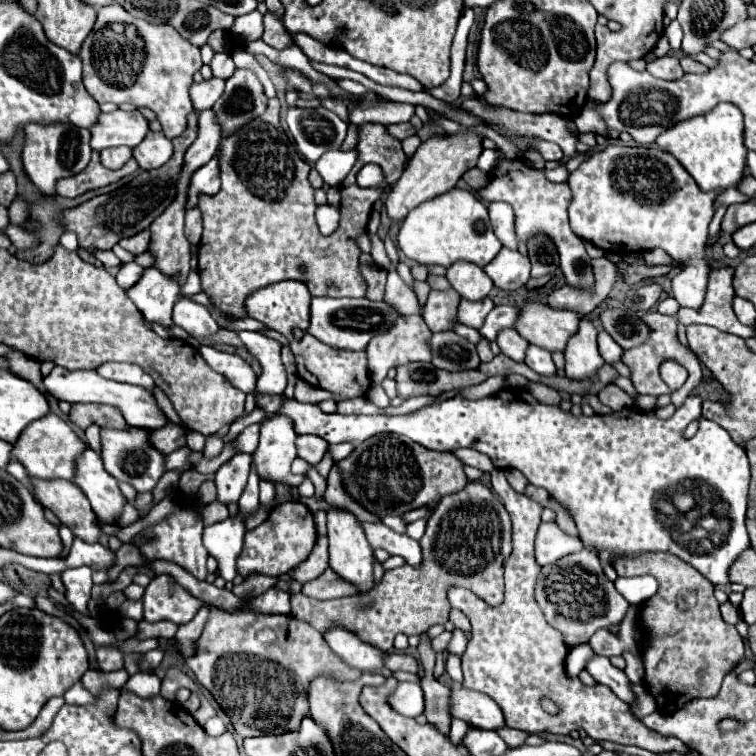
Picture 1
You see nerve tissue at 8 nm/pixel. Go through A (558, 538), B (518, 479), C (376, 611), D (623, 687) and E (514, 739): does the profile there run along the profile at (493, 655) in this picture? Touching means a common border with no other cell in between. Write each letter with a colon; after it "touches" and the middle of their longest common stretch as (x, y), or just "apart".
A: touches (534, 547)
B: touches (510, 484)
C: touches (504, 564)
D: touches (614, 693)
E: touches (518, 729)

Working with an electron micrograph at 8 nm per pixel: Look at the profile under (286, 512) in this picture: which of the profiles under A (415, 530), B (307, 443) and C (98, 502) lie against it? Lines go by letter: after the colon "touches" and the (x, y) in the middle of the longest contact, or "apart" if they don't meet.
A: apart
B: apart
C: apart

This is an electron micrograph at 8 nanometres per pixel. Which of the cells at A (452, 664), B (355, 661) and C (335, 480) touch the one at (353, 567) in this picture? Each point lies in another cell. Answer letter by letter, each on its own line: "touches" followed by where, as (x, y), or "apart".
A: apart
B: apart
C: touches (345, 510)

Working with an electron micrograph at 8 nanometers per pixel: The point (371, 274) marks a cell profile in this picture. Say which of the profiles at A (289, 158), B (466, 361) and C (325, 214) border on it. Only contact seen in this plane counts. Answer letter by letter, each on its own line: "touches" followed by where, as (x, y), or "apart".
A: touches (364, 279)
B: apart
C: apart

